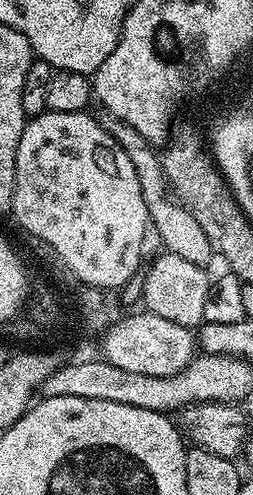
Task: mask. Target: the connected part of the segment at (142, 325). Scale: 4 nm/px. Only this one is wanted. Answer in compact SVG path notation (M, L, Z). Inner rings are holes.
M135 310L132 316L124 315L121 320L106 328L102 333L102 359L113 366L121 366L121 370L129 370L132 374L153 374L168 376L177 374L190 364L197 355L197 336L192 329L177 326L177 322L169 322L169 318L161 318L161 314L153 314L146 310Z

